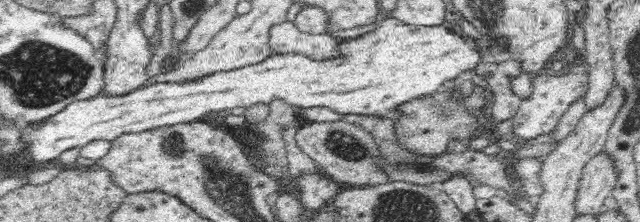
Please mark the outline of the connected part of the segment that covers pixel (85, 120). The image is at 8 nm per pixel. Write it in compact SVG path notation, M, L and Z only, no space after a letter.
M381 17L379 26L375 30L341 43L342 55L334 59L320 61L297 53L273 54L260 63L235 70L215 72L215 74L195 78L195 80L153 83L148 87L127 92L125 95L109 95L106 98L96 96L91 100L77 100L69 104L62 112L44 120L45 124L27 126L22 132L23 138L29 144L24 152L29 154L31 166L35 164L43 167L44 163L49 165L55 161L65 150L82 147L93 140L105 140L111 143L122 135L137 134L137 132L182 123L193 123L210 112L225 114L230 113L234 108L247 109L258 103L269 106L275 100L283 101L297 110L323 107L341 116L387 117L411 100L432 95L443 83L453 81L455 77L469 75L469 72L482 62L482 51L506 52L507 47L508 40L504 36L473 38L458 30L457 26L452 28L447 28L442 24L416 26L405 24L393 17Z

